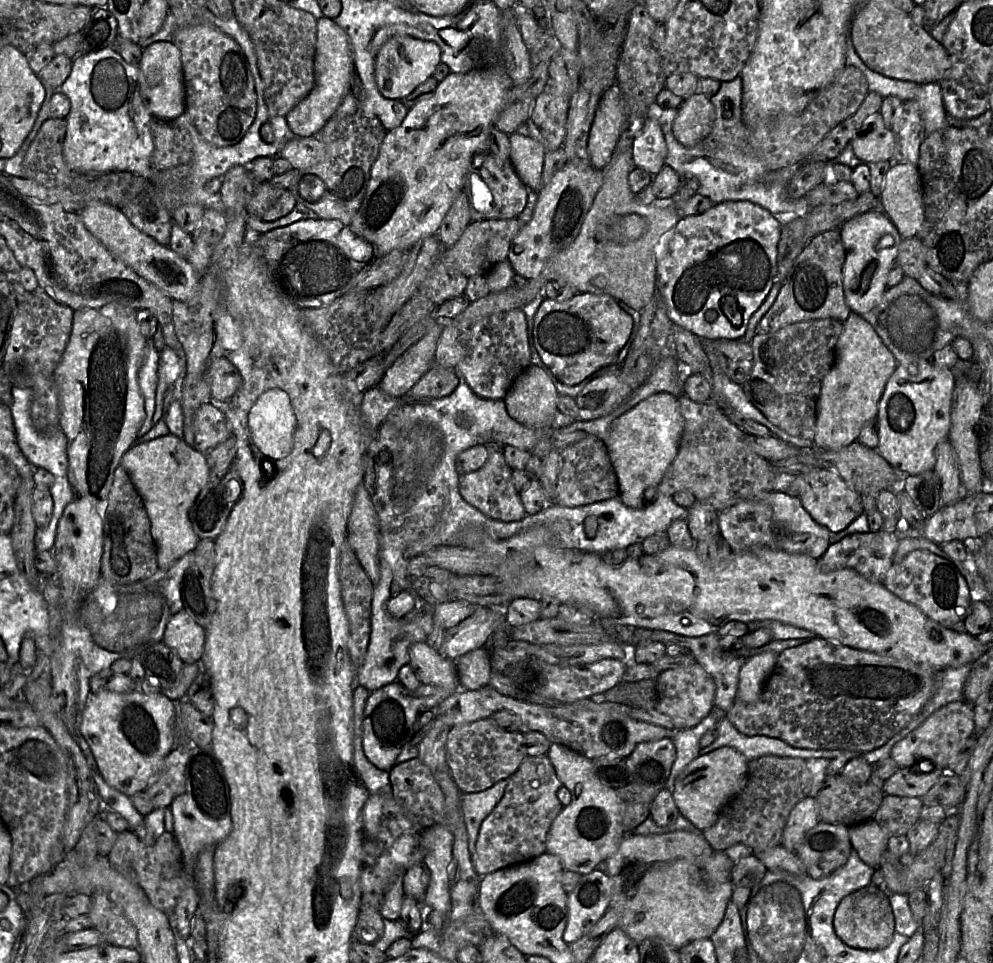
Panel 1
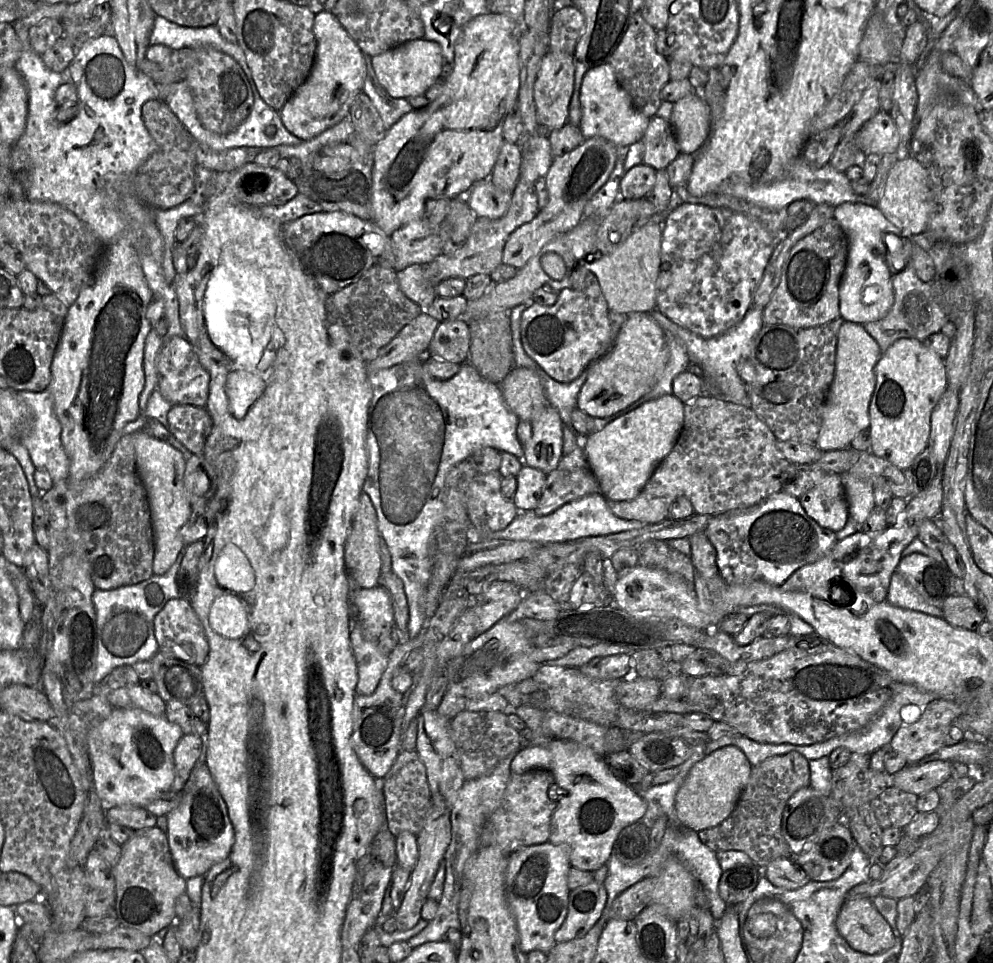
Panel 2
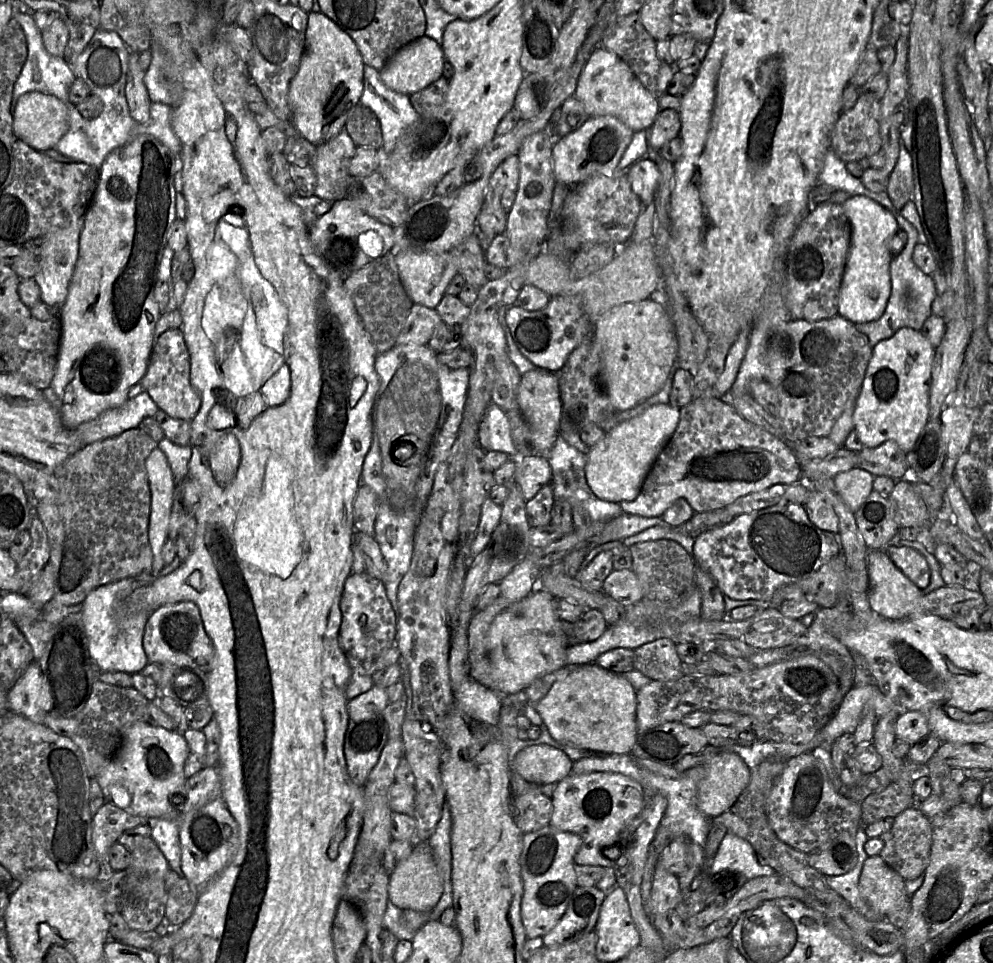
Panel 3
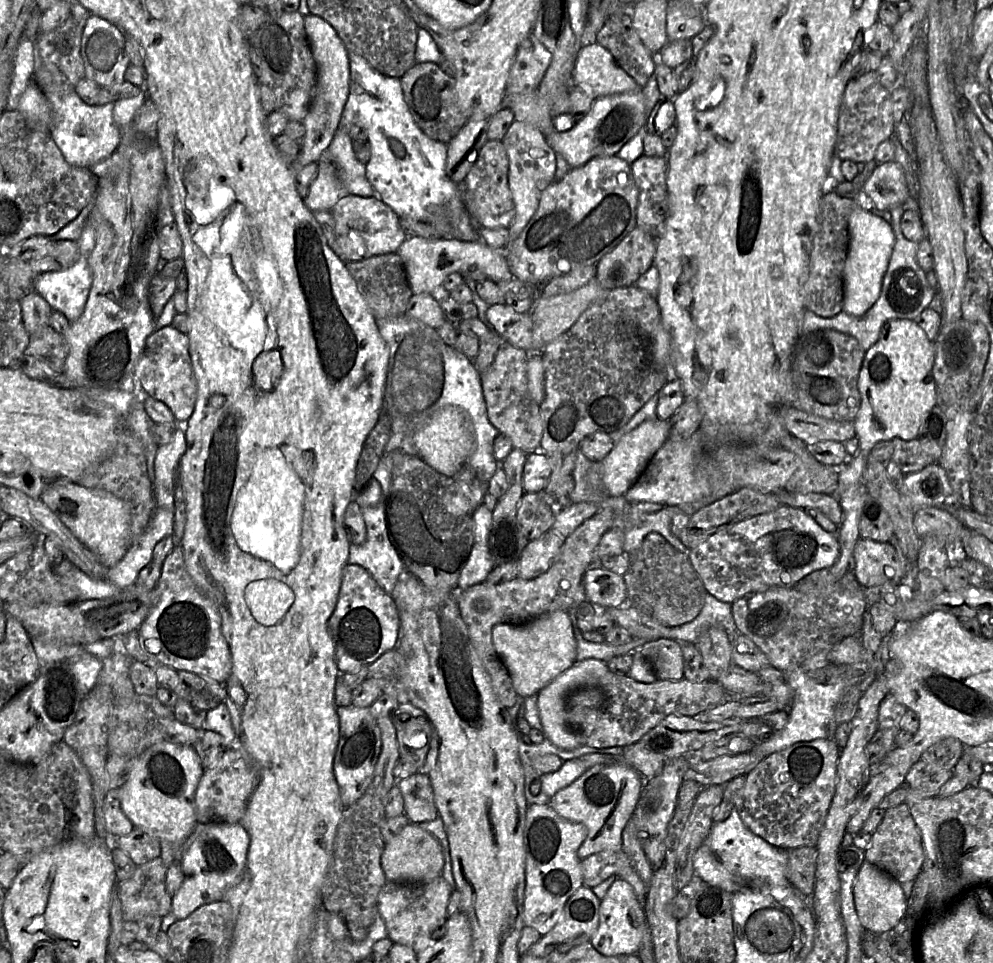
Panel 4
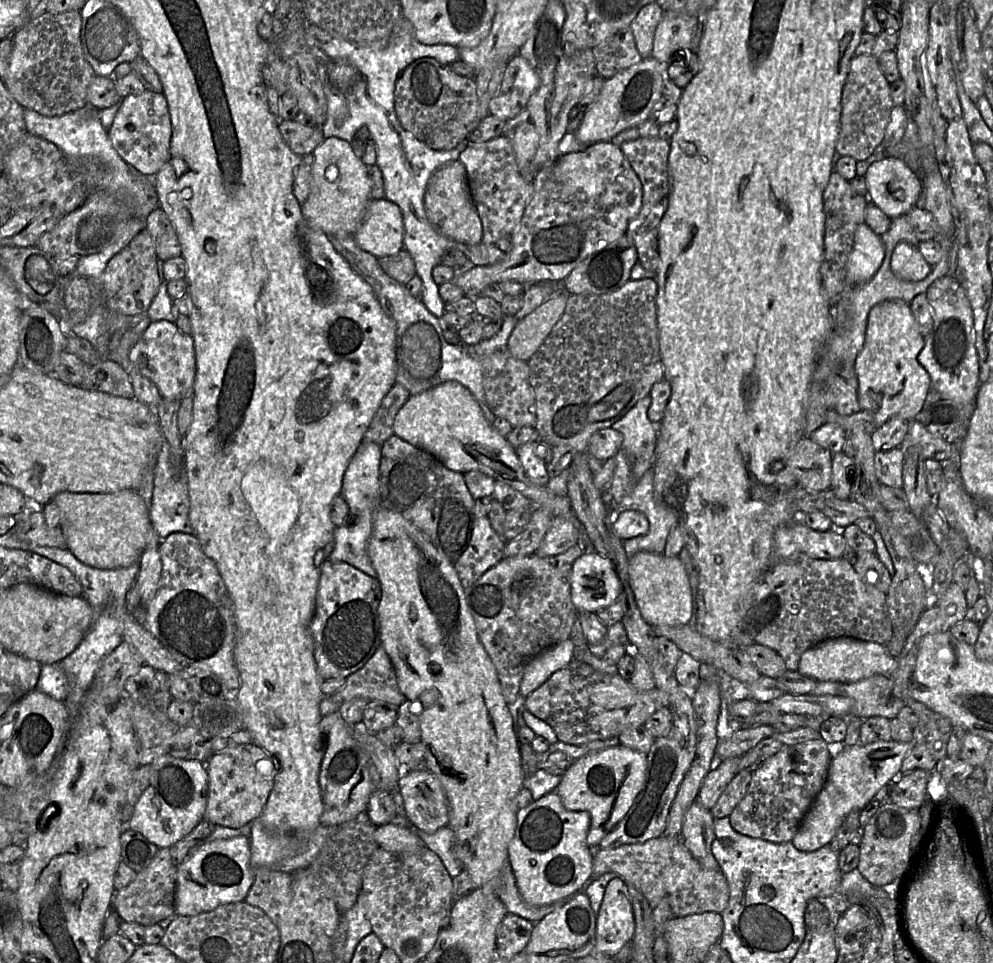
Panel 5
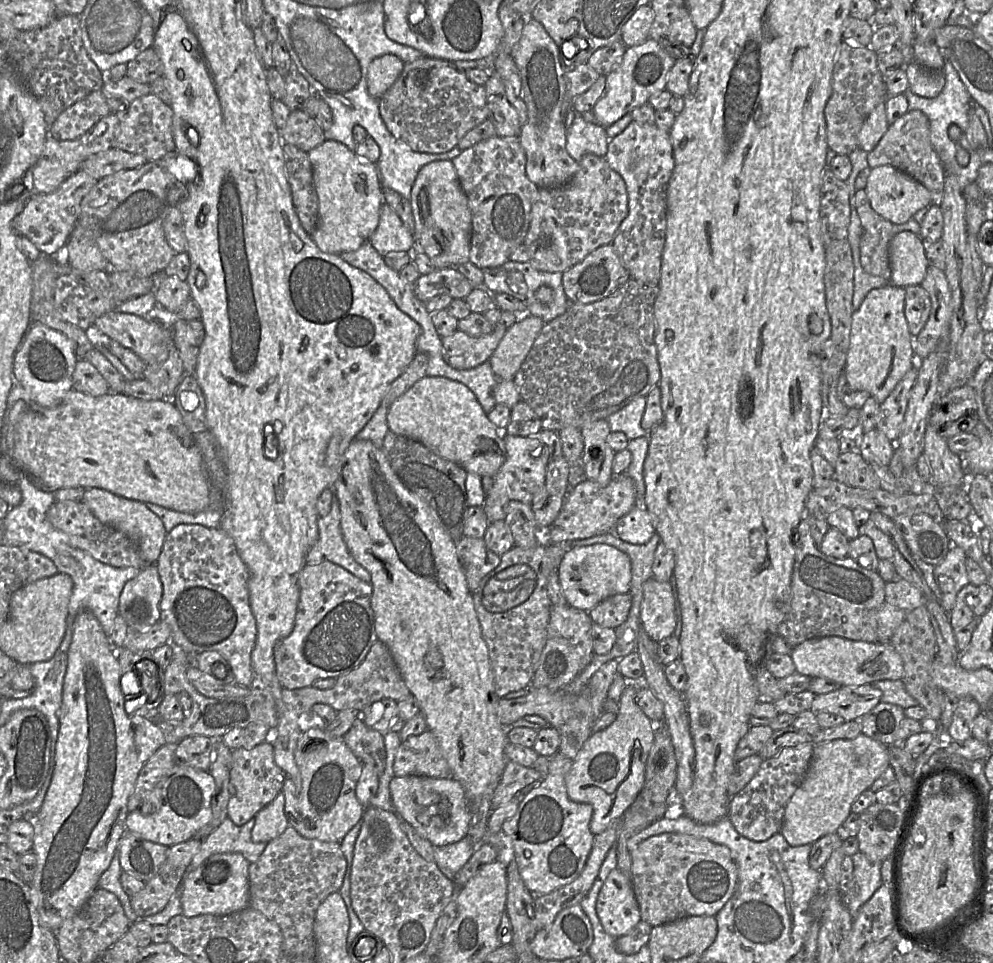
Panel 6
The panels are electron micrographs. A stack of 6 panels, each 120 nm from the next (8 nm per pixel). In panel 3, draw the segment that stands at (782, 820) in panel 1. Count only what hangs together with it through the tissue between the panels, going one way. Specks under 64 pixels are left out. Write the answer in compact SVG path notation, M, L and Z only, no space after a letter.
M772 756L764 759L751 771L751 778L735 803L723 814L712 819L713 824L721 824L726 831L746 841L753 847L759 862L773 868L776 874L787 876L788 873L809 866L809 855L792 848L778 839L771 828L767 813L766 800L778 776L782 773L789 758Z

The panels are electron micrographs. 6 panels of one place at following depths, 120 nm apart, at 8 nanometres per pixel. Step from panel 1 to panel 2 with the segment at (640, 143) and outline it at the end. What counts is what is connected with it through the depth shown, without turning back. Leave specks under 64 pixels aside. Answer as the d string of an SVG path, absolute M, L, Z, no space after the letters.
M660 116L650 119L641 141L644 144L642 161L655 170L667 168L680 153L670 120Z

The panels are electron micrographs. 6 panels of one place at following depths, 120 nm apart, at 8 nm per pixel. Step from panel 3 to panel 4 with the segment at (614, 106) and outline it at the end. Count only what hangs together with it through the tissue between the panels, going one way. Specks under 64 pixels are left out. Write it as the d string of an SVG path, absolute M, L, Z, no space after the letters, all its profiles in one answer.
M597 43L580 49L573 83L595 99L642 88L616 63L612 54Z

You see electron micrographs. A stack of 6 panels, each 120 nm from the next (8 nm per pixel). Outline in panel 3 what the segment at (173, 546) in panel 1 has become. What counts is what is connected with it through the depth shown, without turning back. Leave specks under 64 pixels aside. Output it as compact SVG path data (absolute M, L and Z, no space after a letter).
M156 447L146 459L151 510L148 526L152 552L151 575L158 575L165 566L161 555L168 540L168 529L176 487L166 455Z

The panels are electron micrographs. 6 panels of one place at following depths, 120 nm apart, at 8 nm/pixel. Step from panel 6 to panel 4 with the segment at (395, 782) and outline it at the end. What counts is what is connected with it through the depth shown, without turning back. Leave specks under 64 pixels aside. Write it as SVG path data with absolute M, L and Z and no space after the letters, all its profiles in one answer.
M416 772L397 780L403 802L404 814L412 824L434 820L439 816L431 780L425 772Z

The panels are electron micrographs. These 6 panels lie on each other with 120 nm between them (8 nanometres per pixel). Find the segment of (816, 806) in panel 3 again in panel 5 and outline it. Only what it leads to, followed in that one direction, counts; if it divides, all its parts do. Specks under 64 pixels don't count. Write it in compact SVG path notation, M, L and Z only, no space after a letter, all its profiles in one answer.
M822 738L785 745L752 773L746 794L729 816L732 828L740 834L774 843L791 842L825 784L836 750Z

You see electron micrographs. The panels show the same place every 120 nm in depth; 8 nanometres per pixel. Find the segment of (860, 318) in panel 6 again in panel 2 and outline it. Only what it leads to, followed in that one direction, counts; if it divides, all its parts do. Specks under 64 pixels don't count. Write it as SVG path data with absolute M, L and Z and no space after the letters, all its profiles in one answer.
M915 338L895 341L875 366L876 385L869 406L871 452L905 471L915 458L929 446L931 414L948 388L944 359Z

